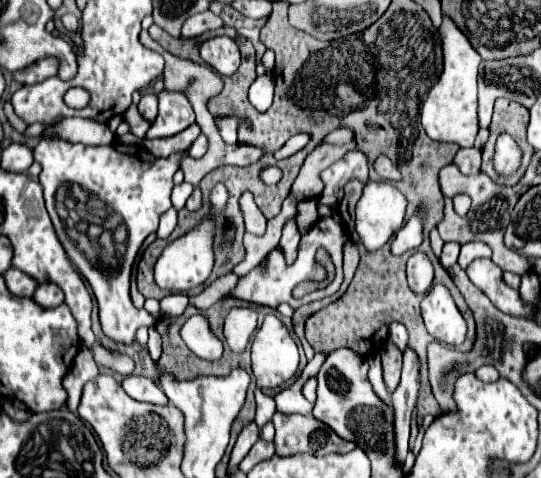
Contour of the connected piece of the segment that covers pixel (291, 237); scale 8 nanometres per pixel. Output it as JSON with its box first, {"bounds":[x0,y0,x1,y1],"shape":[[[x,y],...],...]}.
{"bounds":[281,217,301,263],"shape":[[[291,217],[291,221],[285,221],[285,229],[283,229],[283,235],[281,235],[281,251],[285,253],[285,259],[293,263],[295,255],[297,255],[297,245],[299,245],[299,239],[301,239],[301,233],[299,233],[299,227],[297,227],[297,221],[295,217]]]}

